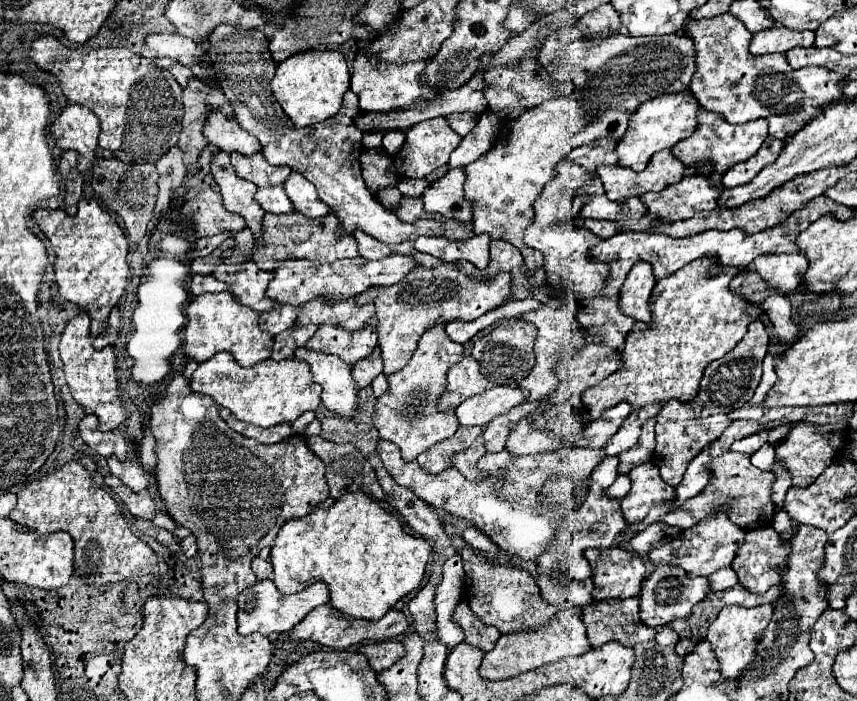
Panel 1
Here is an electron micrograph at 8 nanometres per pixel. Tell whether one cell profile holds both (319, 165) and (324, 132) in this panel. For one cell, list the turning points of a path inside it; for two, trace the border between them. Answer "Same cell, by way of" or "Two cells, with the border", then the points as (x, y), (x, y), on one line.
Same cell, by way of (319, 149)

